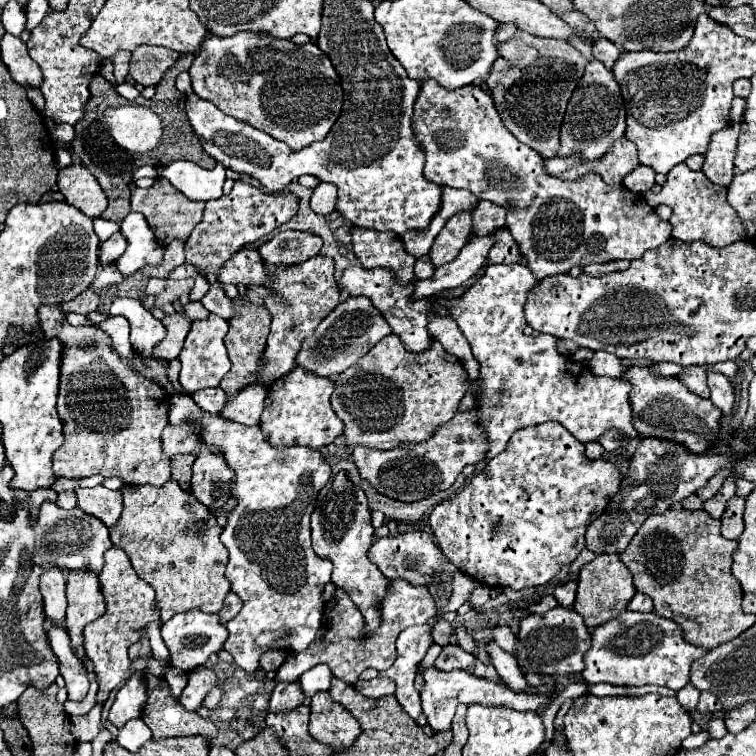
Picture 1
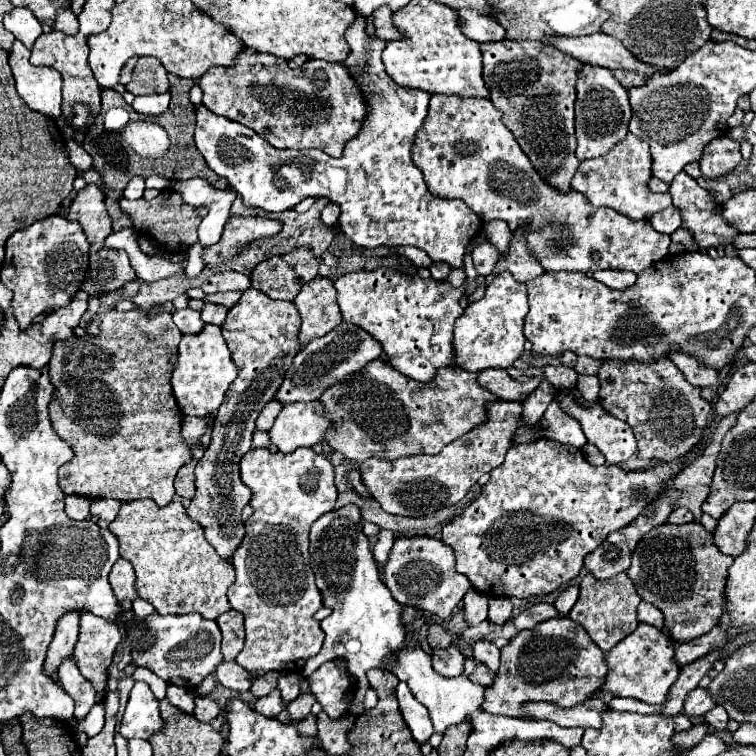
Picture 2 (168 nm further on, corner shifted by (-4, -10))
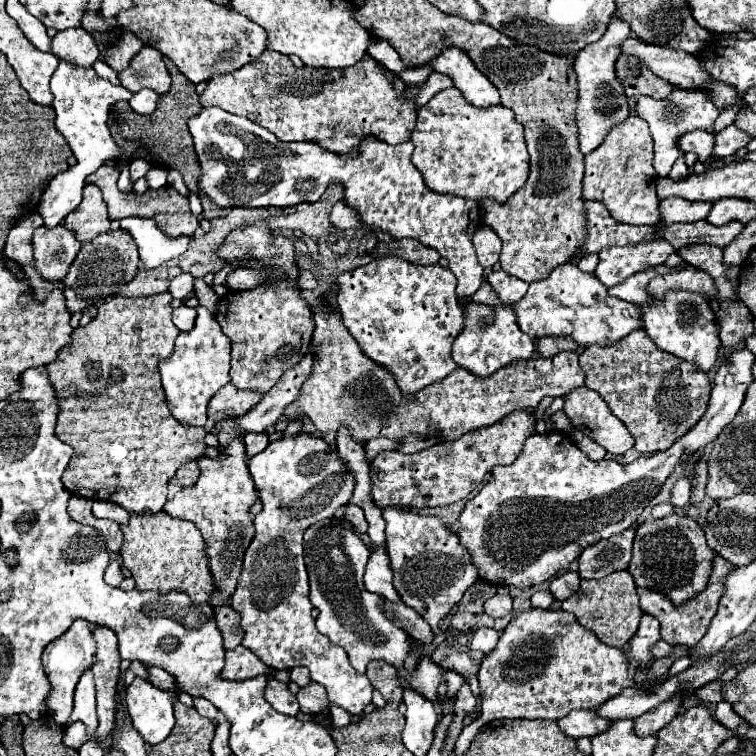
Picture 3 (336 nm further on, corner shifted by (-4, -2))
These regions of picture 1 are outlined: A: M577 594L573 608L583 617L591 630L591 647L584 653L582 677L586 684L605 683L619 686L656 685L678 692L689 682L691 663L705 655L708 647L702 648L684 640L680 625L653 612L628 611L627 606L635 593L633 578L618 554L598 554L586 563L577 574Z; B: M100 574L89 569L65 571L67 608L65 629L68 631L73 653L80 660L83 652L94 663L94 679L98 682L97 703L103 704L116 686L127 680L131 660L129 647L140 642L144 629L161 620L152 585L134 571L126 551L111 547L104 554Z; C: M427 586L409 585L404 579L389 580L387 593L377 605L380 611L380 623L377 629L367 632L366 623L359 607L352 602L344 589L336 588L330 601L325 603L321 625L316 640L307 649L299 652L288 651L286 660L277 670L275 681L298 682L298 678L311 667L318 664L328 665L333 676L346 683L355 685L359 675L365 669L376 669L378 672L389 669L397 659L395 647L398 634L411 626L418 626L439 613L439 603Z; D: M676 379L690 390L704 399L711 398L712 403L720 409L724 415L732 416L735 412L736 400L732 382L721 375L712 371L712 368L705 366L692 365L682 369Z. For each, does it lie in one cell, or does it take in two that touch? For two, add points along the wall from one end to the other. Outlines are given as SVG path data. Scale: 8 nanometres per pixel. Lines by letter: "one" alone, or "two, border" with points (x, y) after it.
A: two, border (626, 610), (598, 625), (592, 631)
B: two, border (98, 574), (97, 580), (105, 609), (82, 630), (82, 649), (84, 651)
C: one
D: two, border (707, 368), (706, 381), (711, 397)

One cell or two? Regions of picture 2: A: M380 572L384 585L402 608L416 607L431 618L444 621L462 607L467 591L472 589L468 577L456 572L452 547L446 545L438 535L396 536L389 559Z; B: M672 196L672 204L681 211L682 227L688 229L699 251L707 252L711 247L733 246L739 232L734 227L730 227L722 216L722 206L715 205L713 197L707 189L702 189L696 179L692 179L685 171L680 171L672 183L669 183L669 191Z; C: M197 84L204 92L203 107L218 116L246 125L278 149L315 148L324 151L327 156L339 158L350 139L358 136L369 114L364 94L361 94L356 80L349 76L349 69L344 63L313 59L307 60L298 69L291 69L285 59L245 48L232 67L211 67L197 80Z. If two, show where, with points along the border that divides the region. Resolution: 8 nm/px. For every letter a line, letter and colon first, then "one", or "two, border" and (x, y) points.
A: one
B: one
C: one

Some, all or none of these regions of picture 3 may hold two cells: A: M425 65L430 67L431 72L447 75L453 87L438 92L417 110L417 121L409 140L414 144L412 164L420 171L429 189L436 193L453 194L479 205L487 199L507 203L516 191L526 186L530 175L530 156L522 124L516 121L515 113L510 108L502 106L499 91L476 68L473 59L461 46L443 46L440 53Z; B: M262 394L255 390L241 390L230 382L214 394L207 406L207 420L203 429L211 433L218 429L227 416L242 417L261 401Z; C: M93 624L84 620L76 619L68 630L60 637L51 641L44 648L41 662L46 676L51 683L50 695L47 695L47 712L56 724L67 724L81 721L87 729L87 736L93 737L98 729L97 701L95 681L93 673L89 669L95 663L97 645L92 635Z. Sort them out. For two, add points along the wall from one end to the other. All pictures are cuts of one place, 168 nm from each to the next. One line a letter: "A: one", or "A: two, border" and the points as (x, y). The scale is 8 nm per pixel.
A: two, border (453, 87), (470, 103), (476, 106), (500, 104)
B: one
C: two, border (88, 668), (80, 675), (74, 687), (72, 709), (67, 720), (68, 723)

